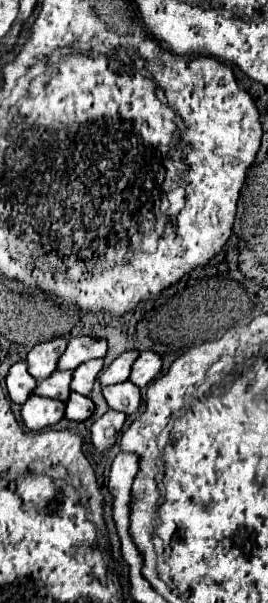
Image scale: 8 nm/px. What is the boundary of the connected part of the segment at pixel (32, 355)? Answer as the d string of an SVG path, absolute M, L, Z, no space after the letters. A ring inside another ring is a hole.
M56 338L52 342L44 342L34 346L28 356L26 356L26 364L28 364L28 372L40 382L44 378L48 378L54 370L56 370L56 362L62 356L62 352L66 350L66 340L64 338Z

